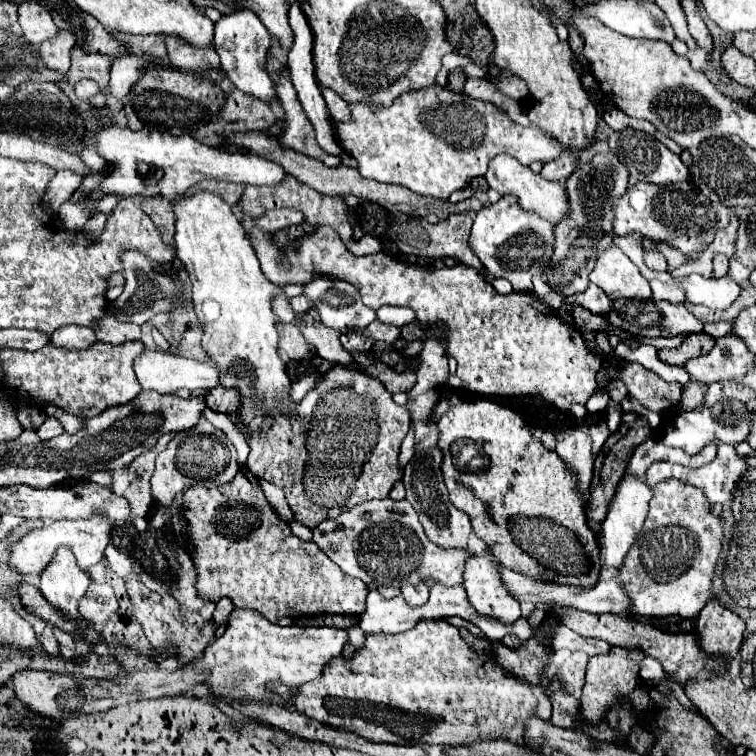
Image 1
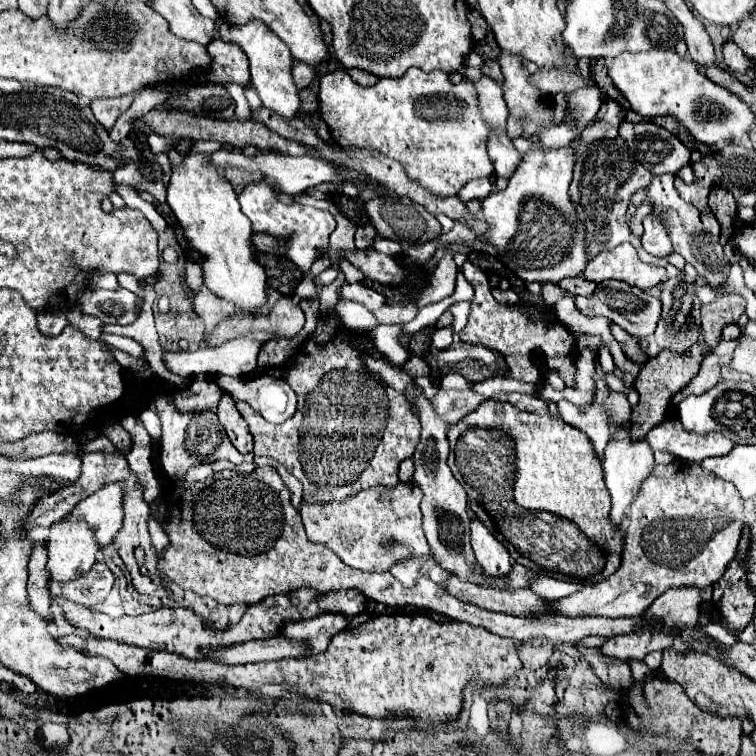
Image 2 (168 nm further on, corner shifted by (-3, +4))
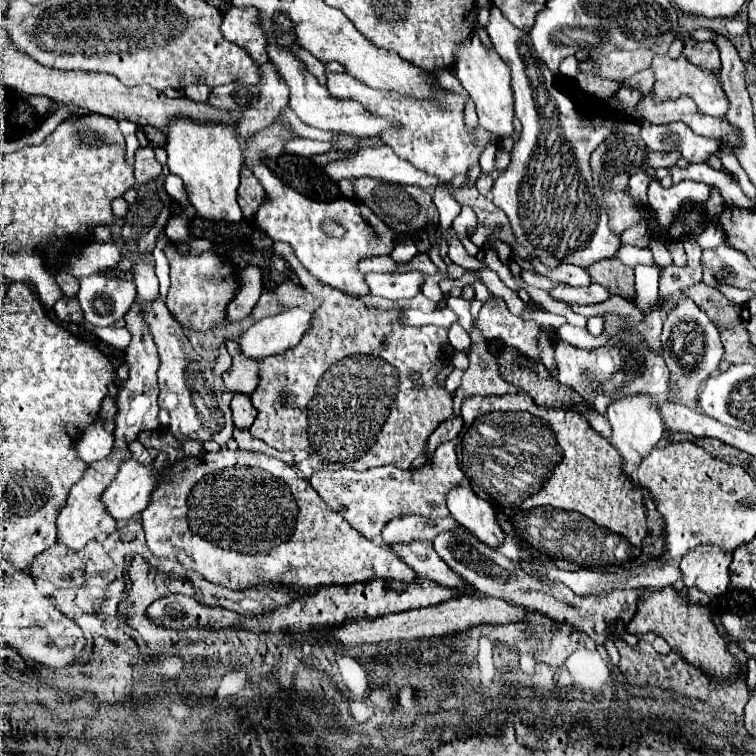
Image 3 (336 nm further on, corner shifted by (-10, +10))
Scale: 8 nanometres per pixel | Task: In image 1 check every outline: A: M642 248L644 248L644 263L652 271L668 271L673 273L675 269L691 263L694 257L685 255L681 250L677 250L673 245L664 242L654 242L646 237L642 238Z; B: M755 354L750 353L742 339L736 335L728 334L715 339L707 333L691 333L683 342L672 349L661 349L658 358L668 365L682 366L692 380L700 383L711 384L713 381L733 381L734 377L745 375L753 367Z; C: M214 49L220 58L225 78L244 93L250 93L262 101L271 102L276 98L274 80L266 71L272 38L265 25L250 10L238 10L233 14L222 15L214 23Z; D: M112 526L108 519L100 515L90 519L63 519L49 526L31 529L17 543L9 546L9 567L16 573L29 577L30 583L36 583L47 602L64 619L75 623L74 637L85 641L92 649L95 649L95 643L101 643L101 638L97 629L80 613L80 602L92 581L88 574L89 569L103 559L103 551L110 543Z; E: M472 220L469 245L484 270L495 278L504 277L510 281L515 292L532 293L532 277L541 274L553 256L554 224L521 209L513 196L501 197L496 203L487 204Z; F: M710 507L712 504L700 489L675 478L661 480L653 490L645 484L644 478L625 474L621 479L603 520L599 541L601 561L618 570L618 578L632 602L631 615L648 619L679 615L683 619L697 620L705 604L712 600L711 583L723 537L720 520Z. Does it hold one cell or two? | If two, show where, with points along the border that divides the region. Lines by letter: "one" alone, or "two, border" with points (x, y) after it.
A: two, border (645, 251), (647, 249), (657, 250), (663, 256), (668, 270)
B: two, border (716, 339), (707, 353), (691, 357), (681, 365)
C: one
D: two, border (87, 572), (77, 565), (72, 552), (67, 547), (61, 547), (41, 572), (36, 583)
E: one
F: two, border (652, 490), (651, 497), (648, 500), (648, 512), (644, 523), (618, 570)

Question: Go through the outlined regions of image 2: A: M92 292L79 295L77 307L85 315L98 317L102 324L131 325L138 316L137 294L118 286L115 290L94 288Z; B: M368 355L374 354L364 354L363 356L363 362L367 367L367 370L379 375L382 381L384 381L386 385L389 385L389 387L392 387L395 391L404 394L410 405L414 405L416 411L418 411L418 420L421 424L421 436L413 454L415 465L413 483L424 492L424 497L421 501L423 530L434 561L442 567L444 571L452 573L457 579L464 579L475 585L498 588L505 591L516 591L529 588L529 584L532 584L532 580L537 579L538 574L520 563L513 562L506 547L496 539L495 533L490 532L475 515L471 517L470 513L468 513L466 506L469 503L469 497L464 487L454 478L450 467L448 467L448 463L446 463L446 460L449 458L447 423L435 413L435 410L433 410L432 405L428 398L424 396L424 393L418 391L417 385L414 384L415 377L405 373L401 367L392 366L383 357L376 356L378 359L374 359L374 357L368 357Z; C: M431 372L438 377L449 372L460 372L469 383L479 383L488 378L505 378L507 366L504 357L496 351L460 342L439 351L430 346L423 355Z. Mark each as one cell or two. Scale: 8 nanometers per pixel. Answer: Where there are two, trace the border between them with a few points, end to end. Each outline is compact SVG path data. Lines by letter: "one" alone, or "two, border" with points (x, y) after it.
A: one
B: two, border (472, 517), (469, 523), (469, 543), (479, 567), (490, 577), (504, 577), (512, 561)
C: one

